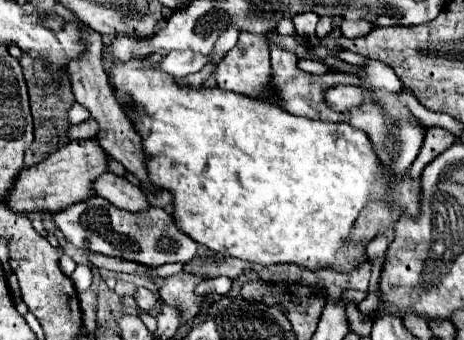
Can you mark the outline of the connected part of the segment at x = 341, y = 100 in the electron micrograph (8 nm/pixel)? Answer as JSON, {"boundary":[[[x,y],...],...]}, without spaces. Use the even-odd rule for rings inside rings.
{"boundary":[[[337,84],[329,92],[325,92],[325,100],[329,102],[329,108],[341,114],[349,114],[351,108],[361,108],[367,102],[367,92],[357,86],[345,86]]]}

